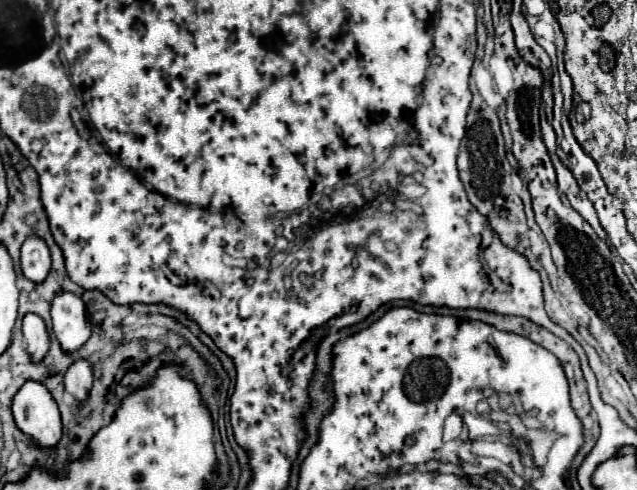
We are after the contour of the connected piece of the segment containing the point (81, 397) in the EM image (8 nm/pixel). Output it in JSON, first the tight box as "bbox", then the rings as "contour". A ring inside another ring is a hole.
{"bbox":[65,359,93,403],"contour":[[[85,359],[75,361],[65,375],[65,391],[71,393],[77,399],[77,403],[83,403],[89,397],[91,385],[93,385],[91,365]]]}

